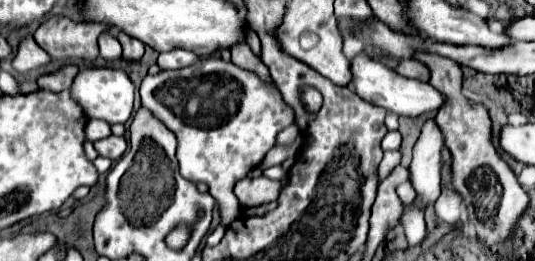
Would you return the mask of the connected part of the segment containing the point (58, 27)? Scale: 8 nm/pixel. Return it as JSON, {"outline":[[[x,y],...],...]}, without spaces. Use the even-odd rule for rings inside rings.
{"outline":[[[68,17],[48,19],[36,33],[38,45],[54,59],[94,59],[98,55],[98,35],[106,23],[74,23]]]}

